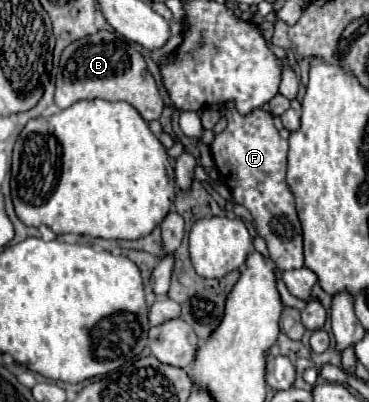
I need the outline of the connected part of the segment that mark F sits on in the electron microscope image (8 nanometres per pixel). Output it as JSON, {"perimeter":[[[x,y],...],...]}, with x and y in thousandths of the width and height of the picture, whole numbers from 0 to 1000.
{"perimeter":[[[618,251],[612,296],[618,296],[612,321],[585,336],[569,366],[602,455],[612,455],[618,470],[629,475],[634,505],[661,510],[683,530],[694,550],[694,575],[721,600],[732,639],[748,654],[748,664],[764,674],[824,664],[818,565],[802,535],[797,485],[775,455],[780,356],[753,336],[737,286],[721,281],[715,271],[650,286],[640,276],[640,261]]]}

